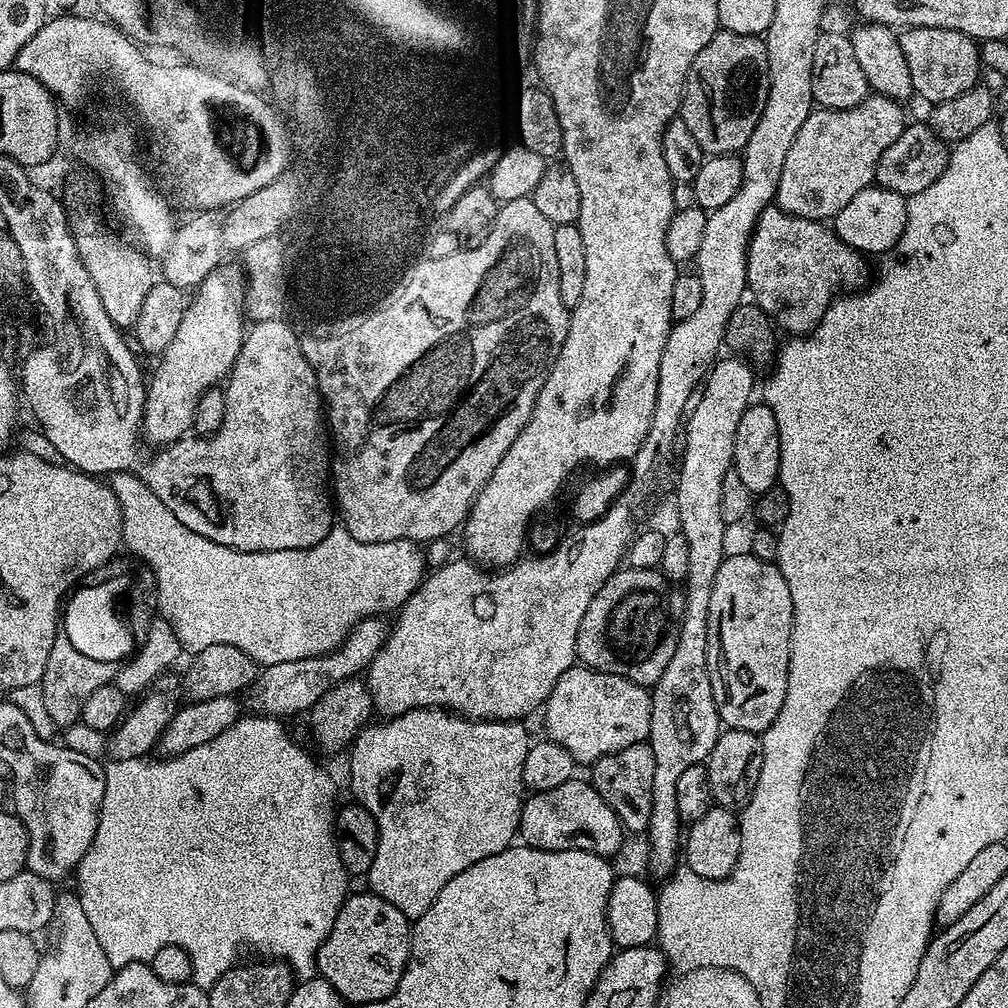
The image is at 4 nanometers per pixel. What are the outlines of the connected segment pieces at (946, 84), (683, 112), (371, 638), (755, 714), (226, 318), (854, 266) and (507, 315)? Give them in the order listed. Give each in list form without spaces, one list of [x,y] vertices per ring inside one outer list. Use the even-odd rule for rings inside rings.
[[[906,28],[899,33],[900,45],[902,46],[902,54],[906,54],[906,66],[910,66],[910,82],[912,83],[913,93],[924,100],[929,100],[929,105],[935,106],[946,102],[950,98],[958,98],[958,94],[966,94],[966,90],[977,87],[982,71],[981,49],[978,47],[977,41],[970,39],[966,34],[958,34],[958,30],[938,30],[937,28]]]
[[[718,30],[698,50],[694,62],[688,71],[688,81],[684,83],[684,95],[680,98],[679,119],[686,122],[690,134],[694,134],[698,146],[708,156],[726,156],[739,153],[754,134],[758,118],[766,106],[768,97],[768,51],[763,39],[759,36],[734,34]]]
[[[380,618],[371,620],[360,620],[359,623],[352,628],[348,634],[347,640],[343,640],[338,647],[332,652],[327,652],[321,656],[311,656],[310,658],[298,658],[294,662],[274,662],[273,664],[263,665],[256,673],[256,681],[246,693],[246,699],[253,713],[263,714],[266,716],[274,716],[277,718],[289,718],[288,716],[296,716],[299,712],[304,714],[311,713],[312,707],[331,688],[338,686],[343,680],[351,680],[359,677],[361,674],[367,673],[368,667],[374,662],[374,658],[382,646],[388,641],[390,631],[389,625]]]
[[[748,550],[738,553],[737,556],[725,555],[722,566],[718,566],[718,578],[714,578],[714,594],[710,594],[710,618],[708,619],[708,673],[710,674],[710,686],[714,694],[716,709],[720,715],[721,725],[725,729],[737,728],[738,730],[762,734],[778,718],[788,689],[791,633],[792,595],[790,594],[790,586],[786,586],[786,578],[780,572],[779,564],[773,561],[764,561],[762,558],[752,555],[751,551]]]
[[[221,266],[216,268],[195,289],[188,301],[186,314],[182,314],[182,323],[174,334],[174,342],[166,346],[166,350],[155,361],[156,369],[152,372],[152,380],[147,381],[144,394],[144,422],[142,436],[152,446],[167,446],[176,440],[183,440],[193,431],[196,423],[196,407],[204,397],[205,388],[215,388],[231,372],[234,362],[240,353],[240,347],[246,335],[246,276],[236,268]]]
[[[778,206],[762,210],[756,229],[748,240],[748,287],[751,299],[767,314],[777,329],[785,328],[788,334],[807,334],[820,325],[828,305],[841,294],[851,294],[867,285],[870,268],[858,250],[846,246],[842,238],[827,223],[792,216]]]
[[[523,196],[523,197],[522,197],[522,198],[518,198],[518,199],[517,199],[517,200],[506,200],[506,201],[503,201],[503,203],[501,203],[501,204],[500,204],[500,205],[499,205],[499,207],[497,207],[497,209],[496,209],[496,217],[495,217],[495,218],[494,218],[494,222],[493,222],[493,223],[492,223],[492,228],[491,228],[491,230],[490,230],[490,231],[488,231],[488,233],[487,233],[487,234],[486,234],[486,238],[485,238],[485,239],[484,239],[484,240],[483,240],[483,241],[482,241],[482,242],[481,242],[481,243],[480,243],[480,244],[474,244],[474,245],[471,245],[471,246],[468,246],[468,247],[465,247],[465,249],[466,249],[466,250],[465,250],[465,252],[457,252],[457,251],[458,251],[458,250],[452,250],[452,251],[450,251],[450,252],[449,252],[449,254],[448,254],[448,255],[436,255],[436,256],[434,256],[434,258],[433,258],[433,260],[432,260],[432,261],[428,261],[428,262],[423,262],[423,263],[419,263],[419,264],[418,264],[418,266],[415,266],[415,267],[414,267],[414,269],[411,269],[411,270],[410,270],[410,271],[408,271],[408,273],[407,273],[407,280],[404,280],[404,284],[402,284],[402,285],[401,285],[401,286],[400,286],[400,288],[397,288],[397,290],[396,290],[396,292],[393,292],[393,293],[392,293],[392,296],[388,296],[388,300],[384,300],[384,308],[380,308],[380,312],[377,312],[377,310],[376,310],[376,311],[375,311],[375,316],[376,316],[376,320],[374,320],[374,324],[376,324],[376,342],[370,342],[370,346],[372,346],[372,344],[376,344],[376,348],[374,348],[374,350],[368,350],[368,352],[366,352],[366,354],[368,354],[368,356],[366,356],[366,358],[368,358],[368,362],[366,362],[366,364],[370,364],[370,368],[364,368],[364,372],[360,372],[360,374],[356,374],[356,376],[358,376],[358,378],[356,378],[356,388],[354,388],[354,390],[350,390],[350,394],[352,394],[352,396],[328,396],[328,397],[326,397],[326,399],[325,399],[325,400],[323,400],[323,401],[322,401],[322,403],[323,403],[323,405],[324,405],[324,407],[325,407],[325,409],[326,409],[326,424],[327,424],[327,427],[328,427],[328,428],[329,428],[329,429],[330,429],[330,448],[331,448],[331,451],[332,451],[332,453],[331,453],[331,456],[330,456],[330,484],[331,484],[331,487],[332,487],[332,488],[333,488],[333,489],[334,489],[334,504],[335,504],[335,507],[336,507],[336,508],[337,508],[337,509],[338,509],[338,516],[339,516],[339,519],[340,519],[340,516],[341,516],[341,518],[342,518],[342,519],[344,519],[344,520],[341,520],[341,521],[342,521],[342,526],[343,526],[343,527],[344,527],[344,528],[345,528],[345,529],[346,529],[346,530],[347,530],[347,532],[349,532],[349,533],[350,533],[350,535],[352,535],[352,536],[353,536],[353,537],[354,537],[354,538],[358,538],[358,542],[394,542],[394,541],[395,541],[395,540],[415,540],[415,541],[417,541],[417,542],[425,542],[425,541],[424,541],[424,540],[436,540],[436,539],[438,539],[438,538],[439,538],[439,536],[448,536],[448,535],[450,535],[450,534],[451,534],[451,532],[452,532],[452,531],[454,531],[454,530],[455,530],[455,528],[456,528],[456,531],[457,531],[457,529],[459,529],[459,528],[460,528],[460,527],[461,527],[461,525],[463,525],[463,523],[464,523],[464,521],[465,521],[465,520],[467,520],[467,519],[468,519],[468,511],[470,511],[470,509],[471,509],[471,508],[472,508],[472,503],[474,503],[474,501],[475,501],[475,500],[476,500],[476,496],[477,496],[477,494],[479,494],[479,492],[481,492],[481,491],[482,491],[482,489],[483,489],[483,488],[484,488],[484,487],[485,487],[485,486],[486,486],[486,482],[487,482],[487,481],[488,481],[488,480],[489,480],[489,479],[490,479],[490,477],[492,477],[492,475],[493,475],[493,474],[494,474],[494,470],[495,470],[495,469],[496,469],[496,467],[497,467],[497,466],[498,466],[498,462],[502,462],[502,458],[503,458],[503,457],[504,457],[504,455],[505,455],[505,454],[506,454],[506,450],[510,450],[510,446],[514,446],[514,438],[518,438],[518,434],[519,434],[519,433],[520,433],[520,431],[521,431],[521,430],[522,430],[522,429],[524,429],[524,427],[525,427],[525,426],[526,426],[526,422],[527,422],[527,421],[528,421],[528,419],[529,419],[529,418],[530,418],[530,414],[531,414],[531,413],[532,413],[532,411],[533,411],[533,410],[534,410],[534,402],[535,402],[535,401],[536,401],[536,399],[537,399],[537,398],[538,398],[538,394],[539,394],[539,393],[540,393],[540,391],[541,391],[541,390],[542,390],[542,386],[543,386],[543,385],[544,385],[544,383],[545,383],[545,382],[546,382],[546,378],[547,378],[547,377],[548,377],[548,374],[549,374],[549,372],[551,372],[551,371],[552,371],[552,363],[553,363],[553,362],[555,362],[555,360],[556,360],[556,355],[557,355],[557,354],[559,354],[559,353],[560,353],[560,347],[561,347],[561,346],[562,346],[562,342],[563,342],[563,341],[564,341],[564,339],[565,339],[565,338],[566,338],[566,334],[567,334],[567,333],[568,333],[568,318],[569,318],[569,315],[570,315],[570,310],[569,310],[569,309],[568,309],[568,308],[567,308],[567,306],[566,306],[566,305],[565,305],[565,304],[564,304],[564,303],[563,303],[563,302],[562,302],[562,298],[561,298],[561,297],[560,297],[560,295],[559,295],[559,294],[558,294],[558,258],[554,258],[554,226],[553,226],[553,224],[551,224],[551,223],[550,223],[550,221],[548,221],[548,219],[547,219],[547,218],[545,218],[545,217],[544,217],[544,215],[542,215],[542,213],[541,213],[541,212],[539,212],[539,210],[538,210],[538,206],[534,206],[534,202],[533,202],[533,201],[532,201],[532,199],[531,199],[531,198],[529,198],[529,197],[527,197],[527,196]],[[390,380],[392,380],[392,396],[378,396],[378,394],[380,394],[380,392],[382,392],[382,390],[384,390],[384,388],[386,388],[386,384],[390,384]]]

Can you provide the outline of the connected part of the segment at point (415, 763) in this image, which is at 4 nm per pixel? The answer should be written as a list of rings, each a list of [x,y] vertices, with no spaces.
[[[415,708],[409,712],[404,712],[401,716],[393,716],[391,718],[384,718],[379,721],[381,724],[375,722],[369,723],[367,726],[361,728],[360,733],[356,735],[355,740],[350,745],[350,753],[352,752],[352,761],[349,762],[348,768],[348,784],[352,787],[355,803],[363,806],[365,810],[370,813],[376,823],[378,830],[378,850],[374,854],[374,866],[370,866],[370,870],[366,873],[367,887],[370,889],[373,896],[380,896],[386,902],[390,902],[390,906],[394,906],[398,910],[402,910],[402,914],[407,916],[409,921],[414,922],[422,914],[426,914],[426,910],[430,910],[430,906],[434,902],[434,898],[438,898],[438,894],[442,890],[442,886],[446,886],[446,882],[450,882],[450,878],[454,878],[458,874],[462,874],[462,870],[466,870],[470,866],[474,866],[474,862],[482,862],[482,858],[490,858],[494,854],[498,854],[502,849],[509,847],[513,843],[512,839],[517,839],[520,831],[520,809],[523,808],[526,799],[526,785],[524,782],[524,763],[530,747],[530,739],[528,740],[528,732],[523,727],[525,726],[518,720],[470,720],[466,716],[459,715],[454,712],[449,712],[442,708]]]

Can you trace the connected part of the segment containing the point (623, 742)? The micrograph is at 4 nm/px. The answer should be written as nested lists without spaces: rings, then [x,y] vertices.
[[[573,666],[562,674],[548,695],[543,712],[547,735],[570,750],[581,765],[591,766],[604,756],[626,750],[626,746],[647,741],[652,721],[652,698],[645,685],[614,674],[595,672],[593,668]]]

